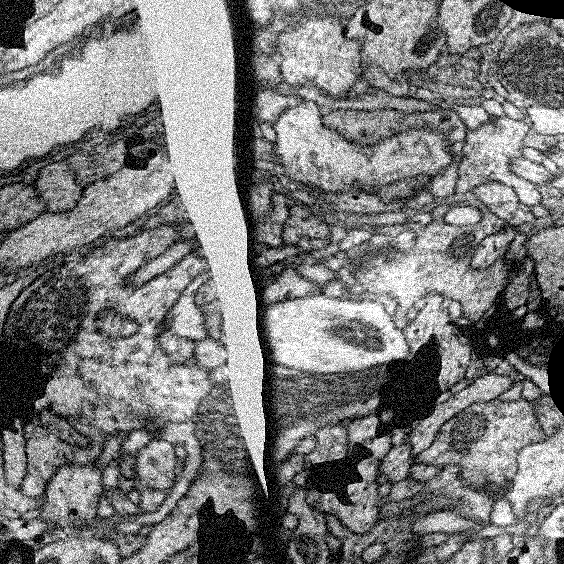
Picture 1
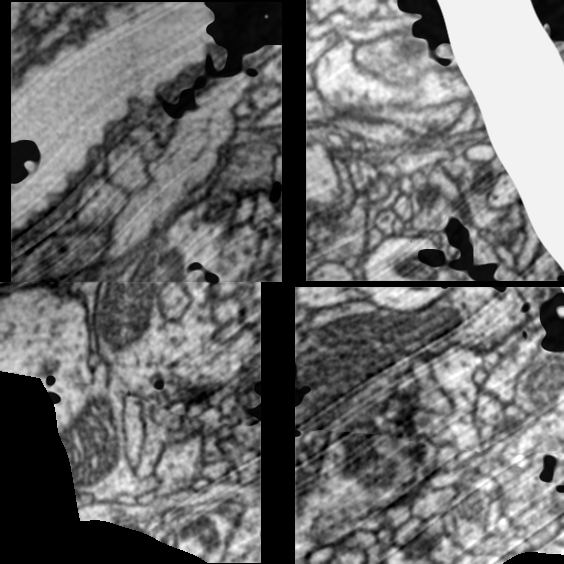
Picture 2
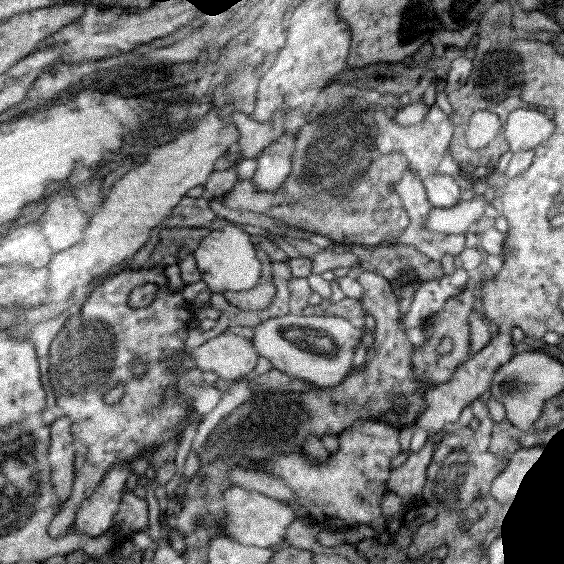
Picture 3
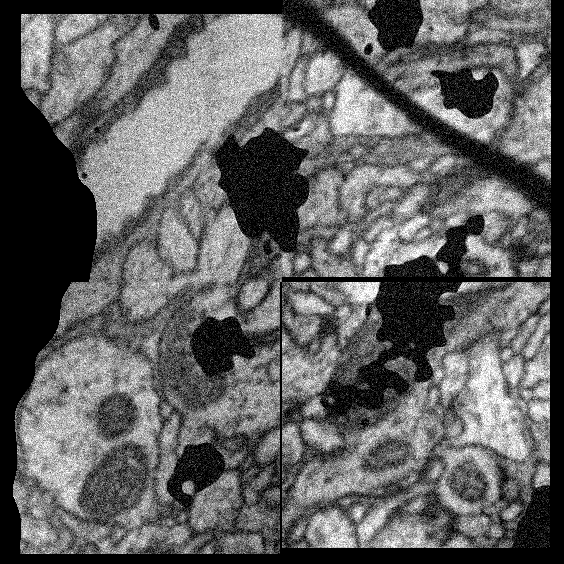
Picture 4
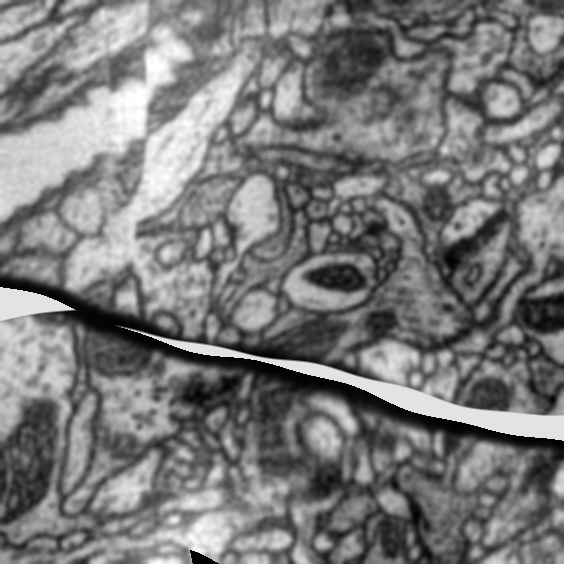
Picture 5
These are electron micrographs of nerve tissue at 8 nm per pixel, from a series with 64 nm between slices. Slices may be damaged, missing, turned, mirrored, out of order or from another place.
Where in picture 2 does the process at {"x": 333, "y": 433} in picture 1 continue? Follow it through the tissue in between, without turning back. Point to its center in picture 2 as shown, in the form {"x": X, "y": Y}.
{"x": 429, "y": 397}

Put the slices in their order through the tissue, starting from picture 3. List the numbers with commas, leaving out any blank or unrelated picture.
3, 5, 2, 1, 4

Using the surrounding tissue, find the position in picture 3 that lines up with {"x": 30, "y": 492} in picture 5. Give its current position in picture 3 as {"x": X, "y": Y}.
{"x": 15, "y": 517}

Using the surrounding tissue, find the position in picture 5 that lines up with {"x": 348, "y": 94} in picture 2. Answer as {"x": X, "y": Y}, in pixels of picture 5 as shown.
{"x": 296, "y": 124}

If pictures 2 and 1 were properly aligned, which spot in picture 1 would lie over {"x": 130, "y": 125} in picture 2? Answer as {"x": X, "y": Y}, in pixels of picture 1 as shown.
{"x": 81, "y": 145}

